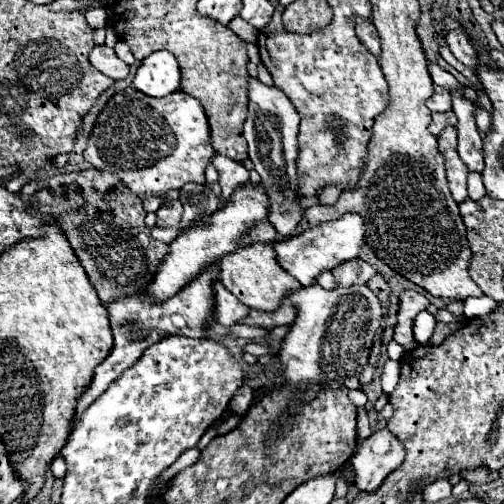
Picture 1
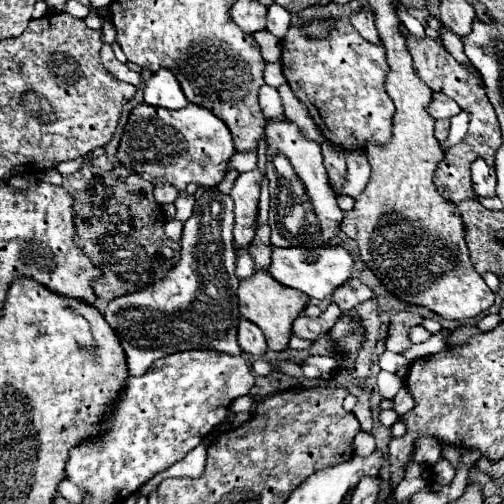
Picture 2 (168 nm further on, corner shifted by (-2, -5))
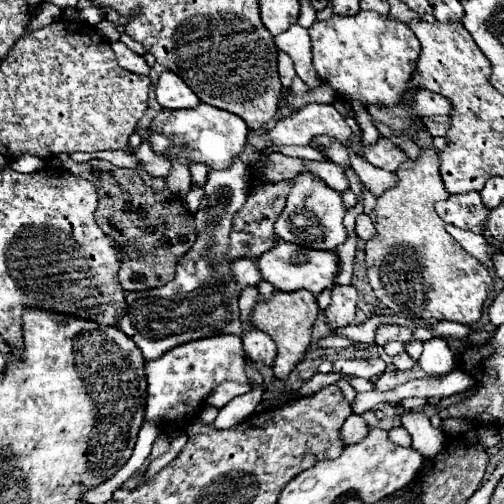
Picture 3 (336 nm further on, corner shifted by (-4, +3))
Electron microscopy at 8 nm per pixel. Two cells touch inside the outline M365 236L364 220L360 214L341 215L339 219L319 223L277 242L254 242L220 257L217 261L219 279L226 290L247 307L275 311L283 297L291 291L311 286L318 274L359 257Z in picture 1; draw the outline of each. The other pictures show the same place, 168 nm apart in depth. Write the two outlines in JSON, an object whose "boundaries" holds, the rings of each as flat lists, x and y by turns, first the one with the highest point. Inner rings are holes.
{"boundaries":[[[348,213,341,215,339,219,319,223,307,231,292,234,292,236,278,239,273,242,273,248,277,257,277,263,288,274,292,275,303,286,311,286,318,274,327,270,333,270,340,263,359,257,360,251,365,245,365,226,360,214]],[[254,242,228,253,217,261,219,279,226,290,233,293,244,305,261,311,275,311,281,300,293,290,301,289,303,285,288,274,280,264,271,242]]]}

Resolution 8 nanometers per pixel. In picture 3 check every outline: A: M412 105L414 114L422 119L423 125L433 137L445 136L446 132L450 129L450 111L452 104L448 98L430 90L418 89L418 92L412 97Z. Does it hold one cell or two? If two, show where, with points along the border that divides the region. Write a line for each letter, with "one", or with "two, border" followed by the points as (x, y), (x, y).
A: two, border (448, 115), (431, 115), (421, 118)

